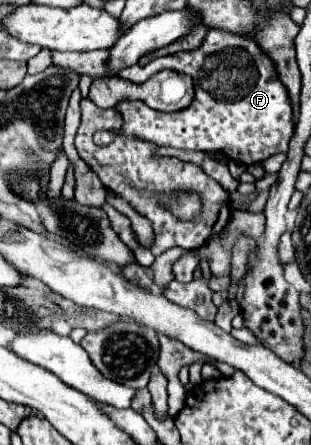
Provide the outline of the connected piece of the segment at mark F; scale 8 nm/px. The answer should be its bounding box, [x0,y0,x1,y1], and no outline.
[52,30,292,166]

